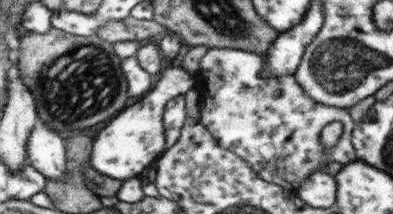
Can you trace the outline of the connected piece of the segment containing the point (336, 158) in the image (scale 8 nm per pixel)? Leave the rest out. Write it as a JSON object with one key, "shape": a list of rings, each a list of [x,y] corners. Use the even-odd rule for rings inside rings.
{"shape":[[[209,48],[200,60],[197,84],[194,86],[202,99],[199,121],[212,133],[216,142],[248,162],[262,180],[276,183],[286,190],[297,190],[301,182],[322,163],[341,162],[345,165],[356,161],[351,139],[354,120],[348,110],[313,102],[305,95],[293,74],[262,77],[264,68],[266,60],[261,55],[236,48]],[[334,121],[342,123],[342,136],[334,148],[324,148],[320,144],[320,133],[327,124]]]}

